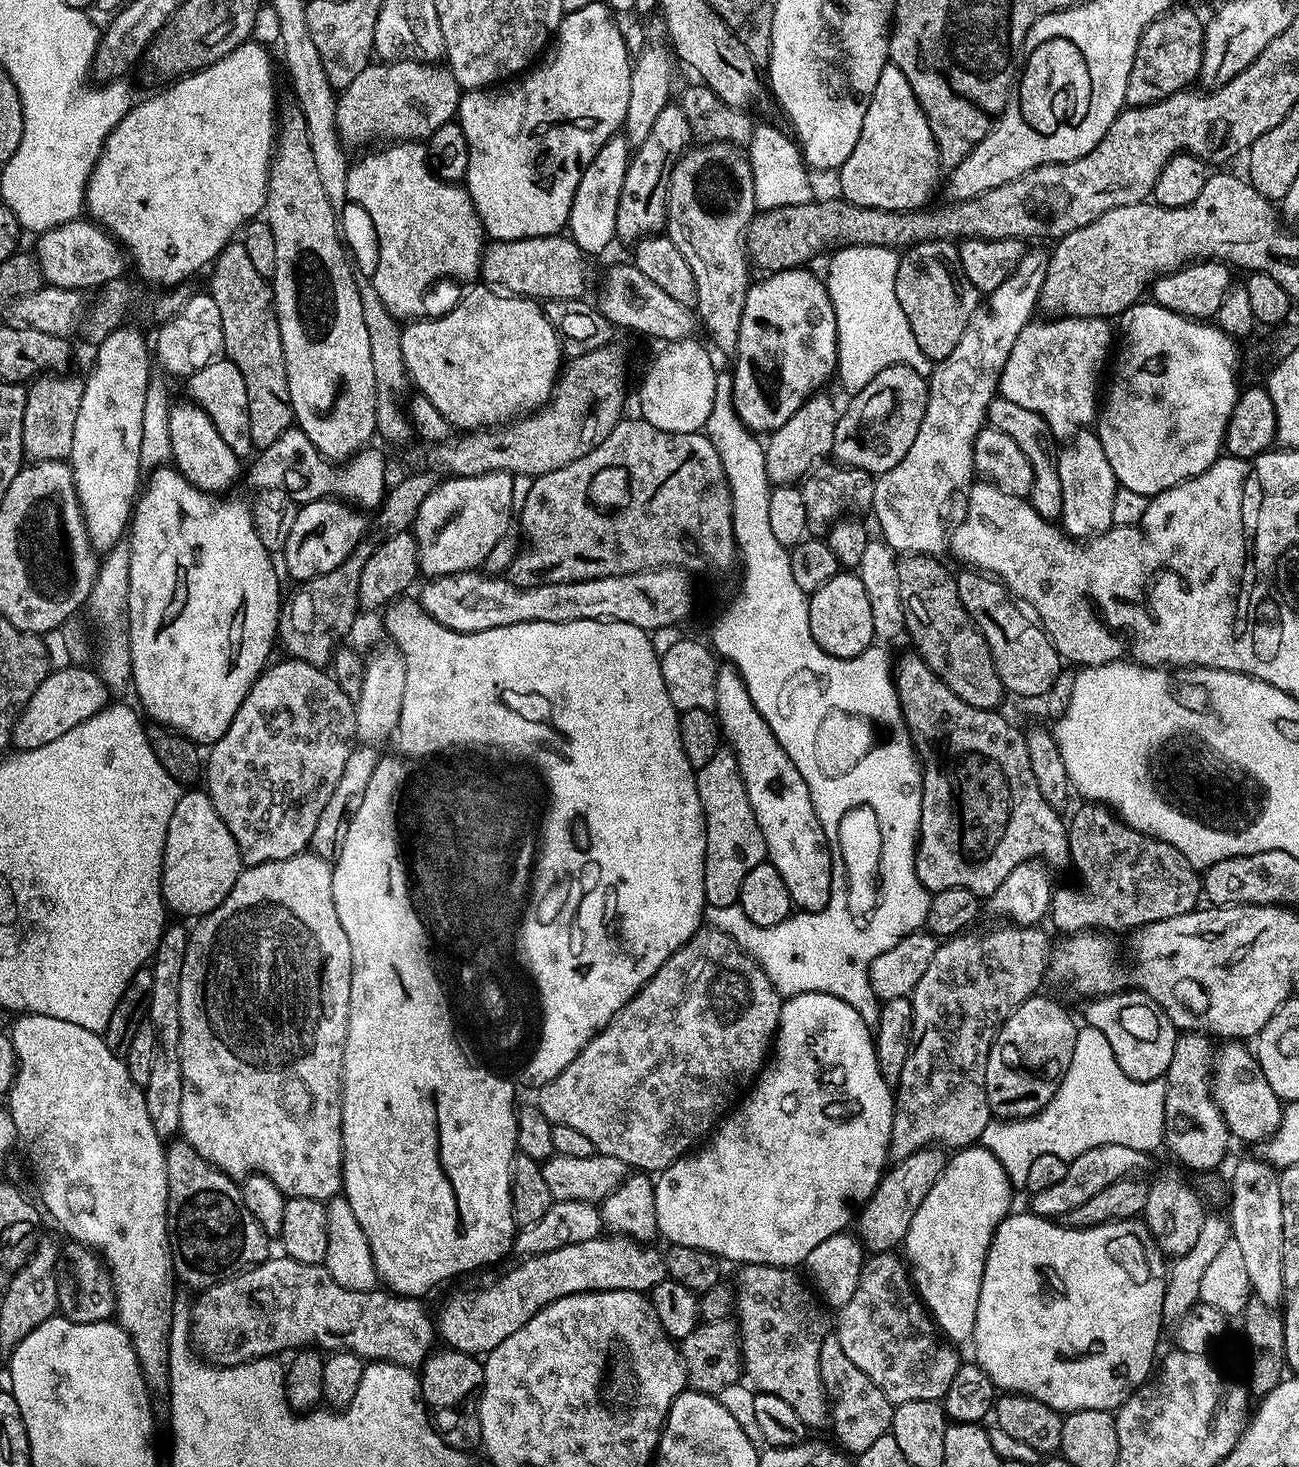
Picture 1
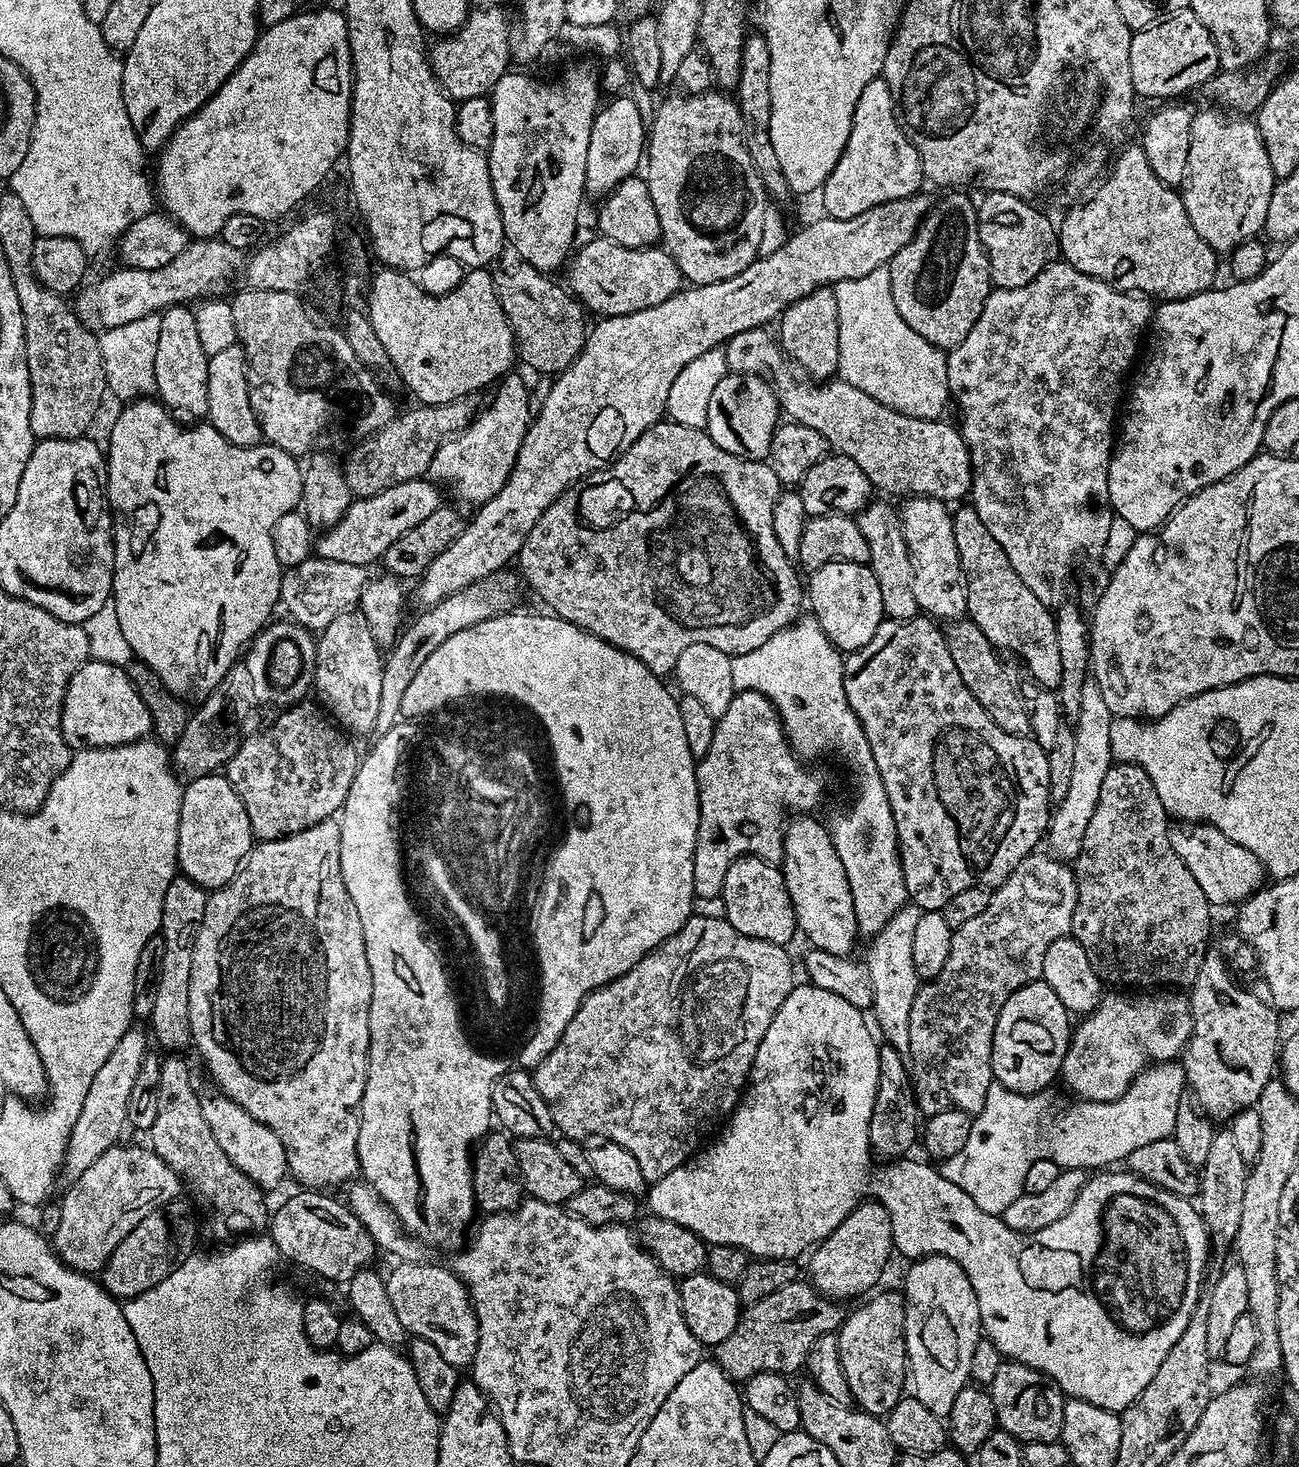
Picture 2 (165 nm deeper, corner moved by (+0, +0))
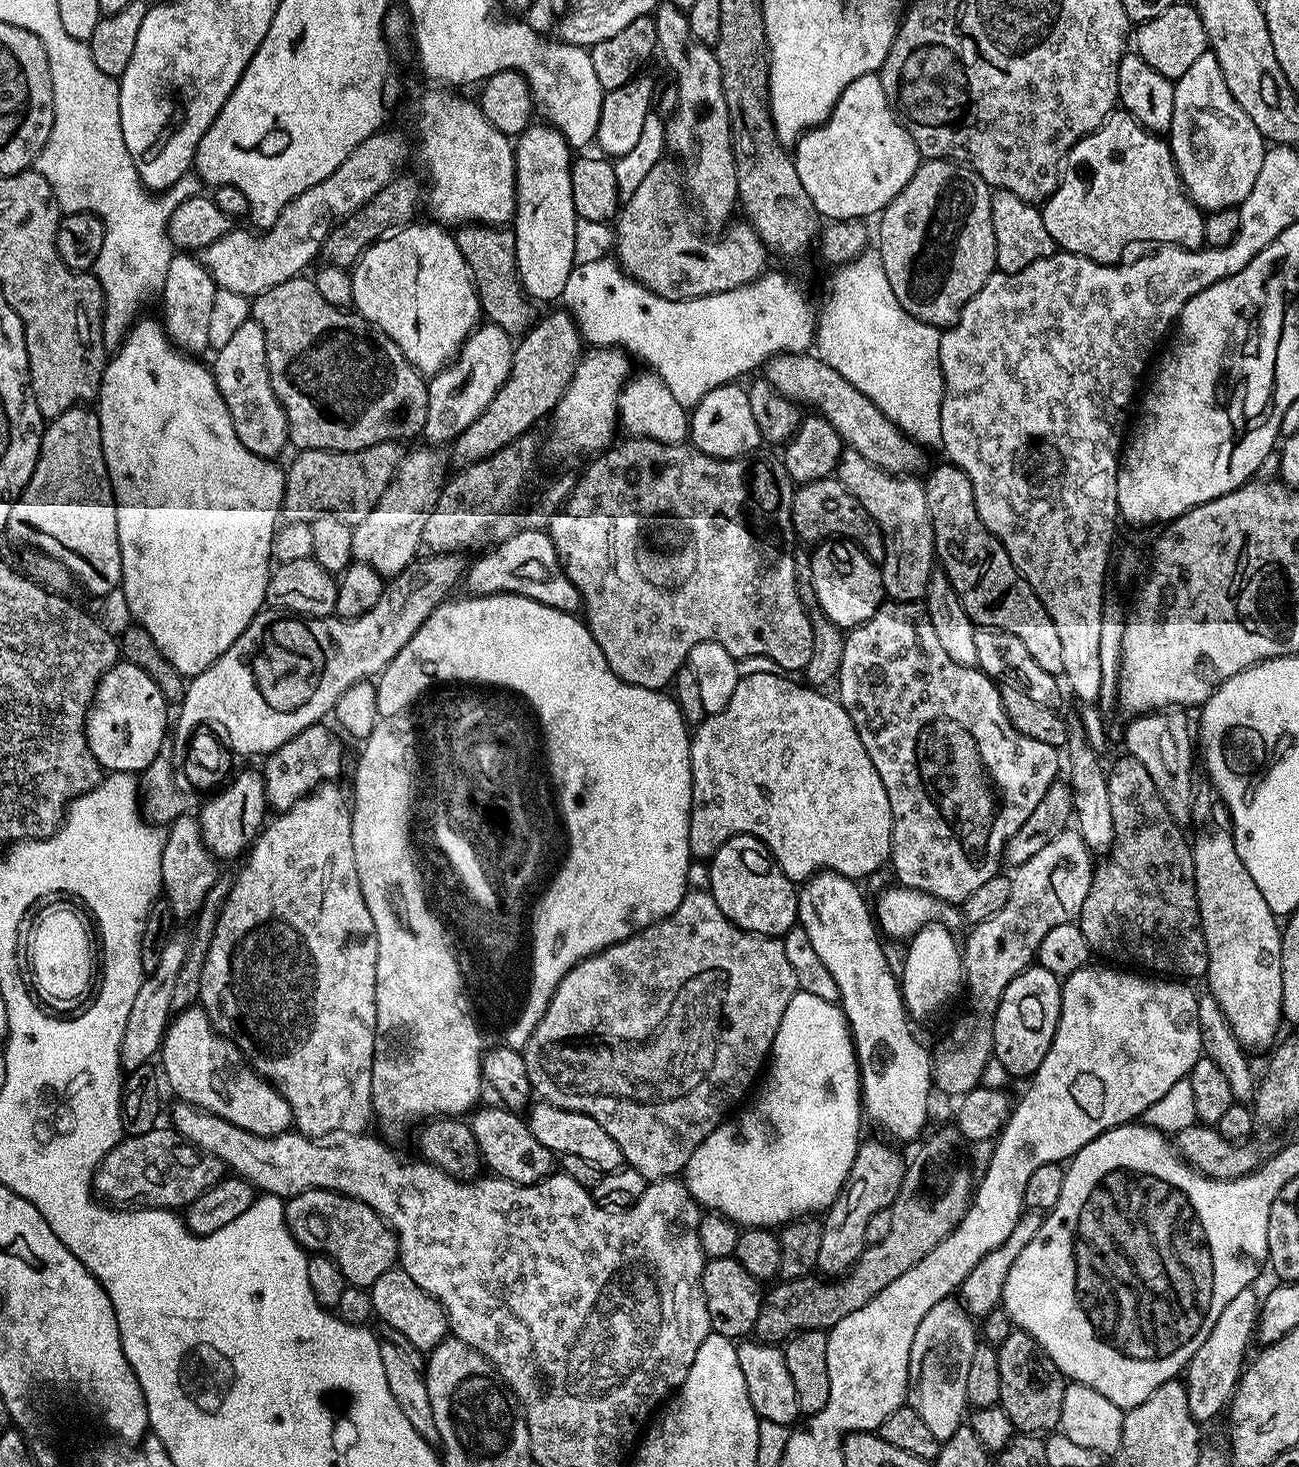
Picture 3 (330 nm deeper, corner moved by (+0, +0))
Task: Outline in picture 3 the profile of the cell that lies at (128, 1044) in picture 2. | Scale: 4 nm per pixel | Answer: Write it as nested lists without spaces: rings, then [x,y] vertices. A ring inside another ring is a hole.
[[[169,939],[165,949],[162,950],[157,969],[145,975],[142,986],[138,986],[138,995],[134,998],[134,1007],[130,1009],[130,1015],[126,1018],[126,1030],[122,1030],[120,1043],[120,1066],[125,1073],[130,1073],[157,1059],[160,1045],[164,1043],[164,1033],[172,1016],[170,997],[173,995],[174,982],[177,981],[186,952],[187,943],[183,939]]]

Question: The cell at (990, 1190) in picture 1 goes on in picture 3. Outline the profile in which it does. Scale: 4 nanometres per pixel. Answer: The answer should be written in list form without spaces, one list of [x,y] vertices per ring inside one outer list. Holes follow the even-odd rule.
[[[941,1298],[933,1305],[927,1312],[922,1322],[918,1322],[918,1330],[914,1330],[914,1342],[910,1346],[910,1362],[908,1363],[908,1399],[907,1403],[910,1407],[915,1410],[918,1415],[926,1422],[926,1426],[930,1426],[930,1432],[934,1434],[934,1438],[941,1442],[949,1440],[954,1434],[954,1430],[958,1430],[962,1427],[962,1421],[960,1420],[964,1416],[964,1408],[967,1407],[966,1398],[966,1373],[970,1371],[970,1358],[974,1358],[974,1350],[978,1343],[978,1328],[974,1323],[973,1317],[970,1315],[967,1308],[964,1307],[963,1303],[959,1299],[950,1300],[951,1298]]]

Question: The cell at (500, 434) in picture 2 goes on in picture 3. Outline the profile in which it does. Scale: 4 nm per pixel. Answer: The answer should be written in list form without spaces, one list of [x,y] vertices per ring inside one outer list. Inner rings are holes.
[[[484,322],[477,327],[462,352],[455,363],[427,381],[428,409],[422,436],[428,439],[429,445],[443,446],[447,440],[455,441],[484,413],[508,380],[516,349],[513,337],[506,330],[497,324]]]

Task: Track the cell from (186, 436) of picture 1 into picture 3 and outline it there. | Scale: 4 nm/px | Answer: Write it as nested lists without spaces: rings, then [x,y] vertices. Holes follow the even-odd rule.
[[[174,255],[166,273],[165,286],[162,289],[162,297],[164,296],[162,323],[169,340],[179,351],[185,354],[200,354],[196,352],[207,353],[209,351],[210,310],[214,307],[214,294],[217,290],[217,284],[211,273],[195,255]]]

